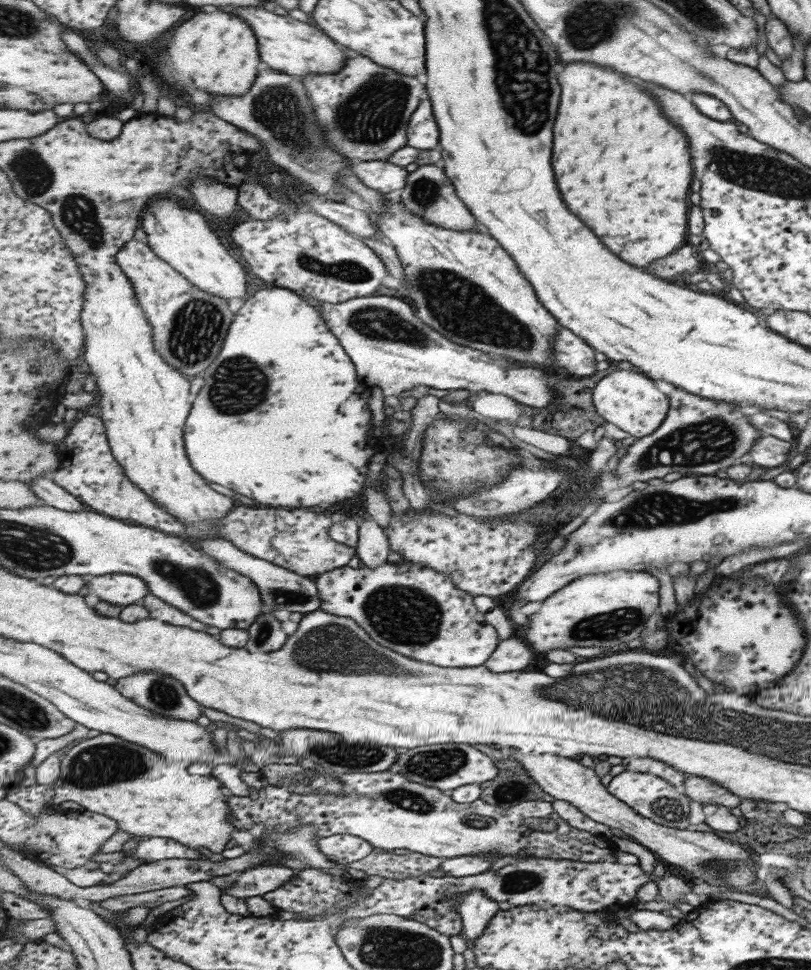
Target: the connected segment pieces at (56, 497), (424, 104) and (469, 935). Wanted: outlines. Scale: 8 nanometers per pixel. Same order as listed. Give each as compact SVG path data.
M43 475L42 477L37 477L33 479L29 485L31 490L41 498L41 500L45 501L45 505L69 512L89 510L80 498L73 496L73 493L59 486L52 479L52 476Z
M422 100L408 128L408 145L419 150L433 150L440 144L440 126L432 101Z
M471 889L462 900L459 909L464 923L463 938L466 942L478 939L486 931L492 918L500 911L497 901L483 889Z

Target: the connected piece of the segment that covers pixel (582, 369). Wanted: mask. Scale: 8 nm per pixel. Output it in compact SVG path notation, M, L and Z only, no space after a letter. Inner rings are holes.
M563 327L554 342L555 364L581 378L595 374L597 352L585 340Z

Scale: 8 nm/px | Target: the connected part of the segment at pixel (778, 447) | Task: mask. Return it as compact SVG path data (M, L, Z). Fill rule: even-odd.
M761 434L751 446L751 452L749 452L751 462L748 463L765 469L773 468L789 460L791 456L789 450L791 450L789 441Z

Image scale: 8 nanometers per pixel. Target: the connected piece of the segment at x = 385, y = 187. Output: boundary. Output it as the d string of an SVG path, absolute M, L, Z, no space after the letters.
M388 160L357 161L350 166L350 172L383 195L405 189L409 174L404 166L397 166Z

